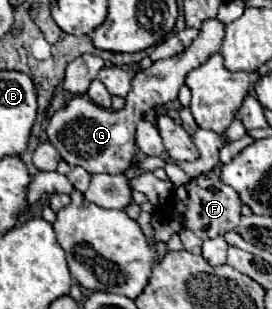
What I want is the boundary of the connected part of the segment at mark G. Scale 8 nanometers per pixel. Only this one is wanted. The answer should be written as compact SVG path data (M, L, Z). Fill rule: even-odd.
M207 19L201 27L199 37L193 41L193 45L183 51L181 55L175 55L171 59L161 59L155 61L149 69L139 71L133 77L133 89L125 97L125 107L121 111L111 111L111 109L101 109L95 105L87 95L77 95L73 97L63 109L59 109L49 125L47 125L47 137L59 151L59 155L71 165L81 165L87 169L91 175L95 173L123 173L125 169L131 167L133 155L135 155L135 125L143 117L145 109L153 109L157 105L167 105L177 99L177 93L185 81L185 75L205 63L213 53L221 49L223 43L223 23L217 19Z

